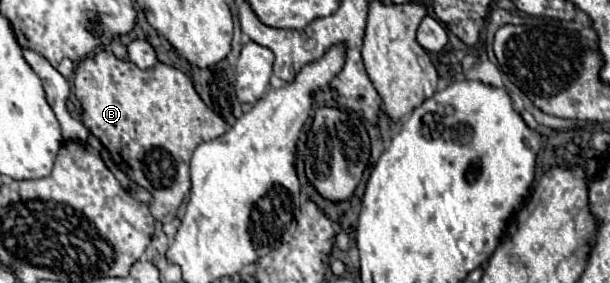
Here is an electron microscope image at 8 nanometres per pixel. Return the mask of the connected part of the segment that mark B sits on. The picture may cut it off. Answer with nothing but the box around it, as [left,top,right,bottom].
[73,50,227,224]

